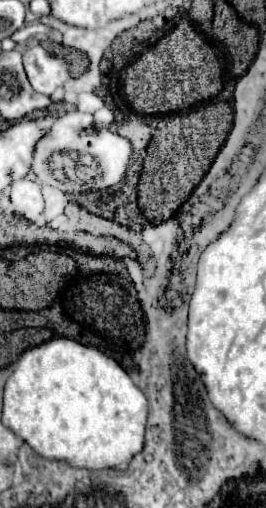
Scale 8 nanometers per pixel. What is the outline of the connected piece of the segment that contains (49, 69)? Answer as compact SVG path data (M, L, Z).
M31 46L23 52L23 66L35 92L55 90L69 78L69 66L63 58L49 54L43 46Z

